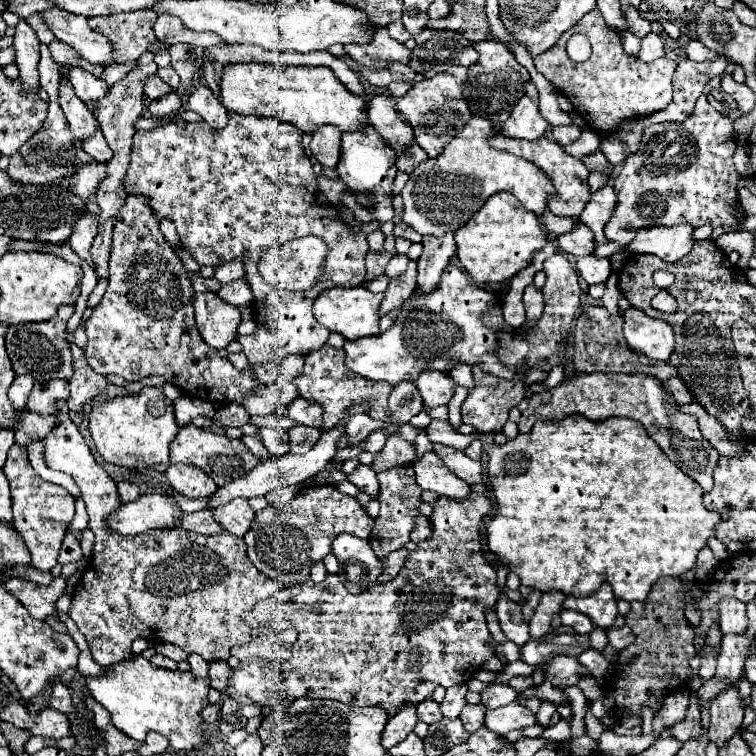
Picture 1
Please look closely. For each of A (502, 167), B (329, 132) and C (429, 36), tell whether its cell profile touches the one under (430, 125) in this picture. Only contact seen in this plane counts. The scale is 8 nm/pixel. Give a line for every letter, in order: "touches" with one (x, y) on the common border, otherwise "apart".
A: touches (451, 139)
B: apart
C: touches (446, 70)

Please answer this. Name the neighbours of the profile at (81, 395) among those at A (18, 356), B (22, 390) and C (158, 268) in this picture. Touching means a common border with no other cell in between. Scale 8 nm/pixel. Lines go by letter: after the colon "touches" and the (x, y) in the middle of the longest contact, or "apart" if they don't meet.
A: touches (71, 362)
B: apart
C: touches (90, 366)

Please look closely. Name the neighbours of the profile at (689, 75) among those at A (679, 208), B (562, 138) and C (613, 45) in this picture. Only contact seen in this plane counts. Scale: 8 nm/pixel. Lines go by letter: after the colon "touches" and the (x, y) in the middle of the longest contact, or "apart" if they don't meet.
A: touches (652, 125)
B: apart
C: touches (671, 95)

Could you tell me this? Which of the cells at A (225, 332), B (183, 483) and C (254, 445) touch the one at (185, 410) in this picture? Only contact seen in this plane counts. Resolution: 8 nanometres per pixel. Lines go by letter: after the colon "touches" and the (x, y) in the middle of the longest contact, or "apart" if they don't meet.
A: apart
B: apart
C: apart

